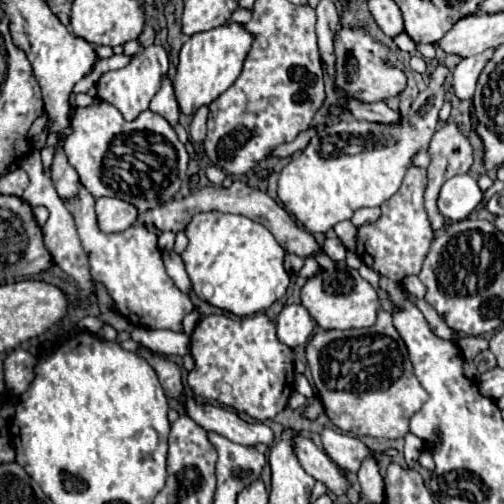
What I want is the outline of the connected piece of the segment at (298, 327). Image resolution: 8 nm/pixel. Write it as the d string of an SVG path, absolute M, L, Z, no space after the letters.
M290 304L284 306L278 314L278 338L282 344L296 348L300 344L306 344L312 336L314 322L312 316L306 312L302 304Z

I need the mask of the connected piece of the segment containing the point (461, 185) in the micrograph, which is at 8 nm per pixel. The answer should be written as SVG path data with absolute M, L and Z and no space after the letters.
M460 174L444 182L438 196L438 210L450 222L466 220L482 202L484 192L470 174Z

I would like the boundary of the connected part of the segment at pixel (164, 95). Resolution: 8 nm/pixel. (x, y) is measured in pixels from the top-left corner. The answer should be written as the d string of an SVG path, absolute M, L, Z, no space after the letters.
M162 76L162 88L152 98L150 110L156 112L156 114L162 114L170 122L170 126L178 124L180 110L178 110L178 104L176 104L176 98L174 98L174 90L172 90L172 82L170 82L168 76Z

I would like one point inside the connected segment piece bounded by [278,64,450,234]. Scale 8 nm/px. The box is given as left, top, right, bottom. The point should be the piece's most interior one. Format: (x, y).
(348, 165)

